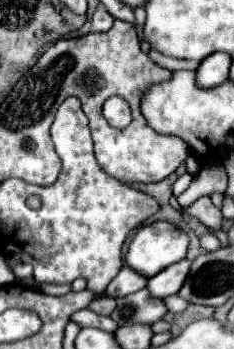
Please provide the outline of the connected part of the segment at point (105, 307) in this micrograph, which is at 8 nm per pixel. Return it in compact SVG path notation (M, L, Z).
M97 297L91 305L89 305L91 311L99 313L99 315L111 315L113 309L115 309L115 299L109 299L109 297Z

